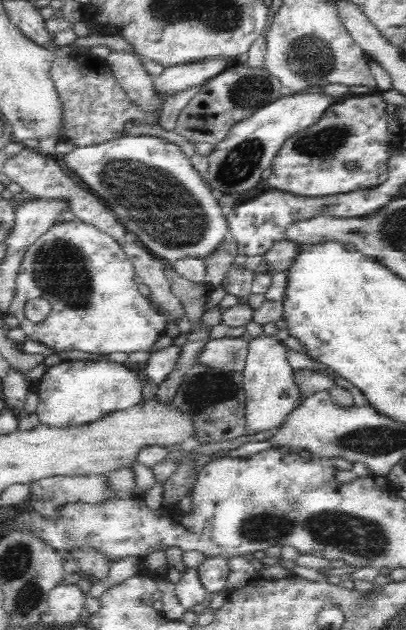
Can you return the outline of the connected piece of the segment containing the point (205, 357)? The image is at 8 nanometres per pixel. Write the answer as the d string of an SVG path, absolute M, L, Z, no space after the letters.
M223 337L223 339L213 339L205 344L204 351L201 351L197 359L197 364L242 373L245 356L246 344L243 339Z

